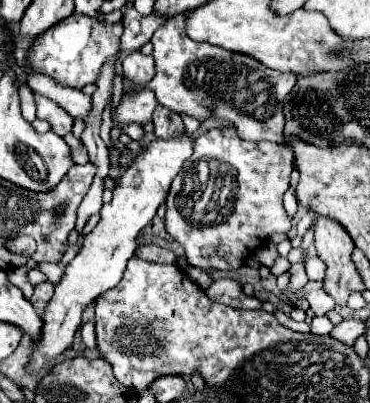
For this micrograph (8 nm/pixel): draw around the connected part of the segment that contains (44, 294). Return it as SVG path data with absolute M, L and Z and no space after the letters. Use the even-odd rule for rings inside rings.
M45 280L45 282L41 282L41 284L37 284L37 308L45 308L45 304L47 304L47 300L53 296L53 284L49 282L49 280Z

